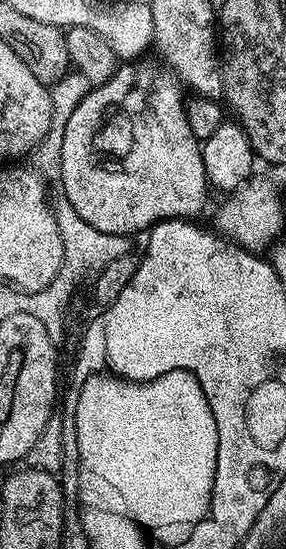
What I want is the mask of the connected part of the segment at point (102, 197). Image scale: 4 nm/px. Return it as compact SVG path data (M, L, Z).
M143 59L136 60L134 63L120 64L106 83L94 86L90 93L83 96L81 103L77 103L73 115L69 115L69 123L65 123L57 176L63 180L63 193L67 196L64 197L66 204L71 206L75 214L85 219L87 225L97 227L97 231L105 231L109 235L121 235L122 237L136 235L135 233L146 234L152 225L157 225L162 220L194 218L194 213L202 211L203 204L207 201L207 193L209 194L201 142L190 129L188 106L179 101L179 93L175 93L173 79L168 79L158 64L146 65Z

